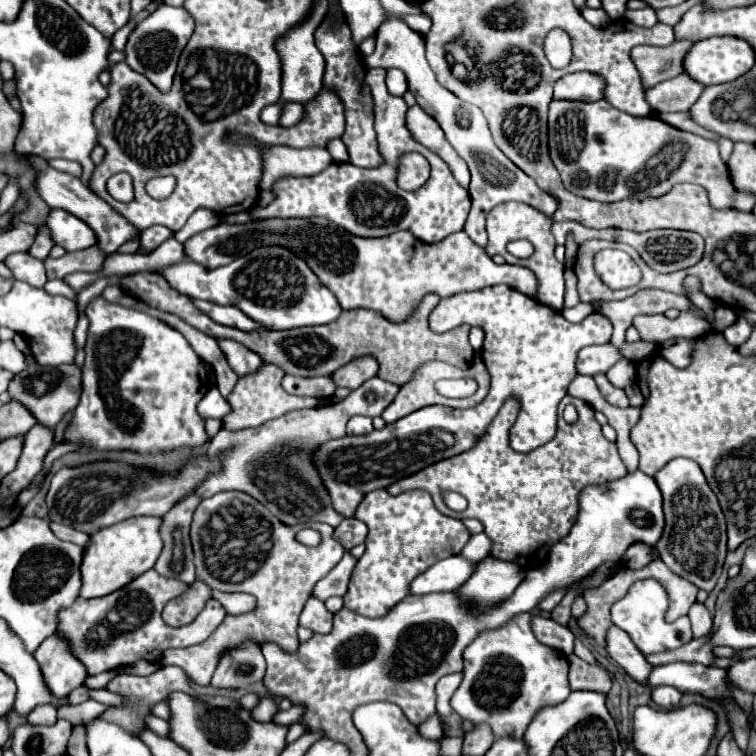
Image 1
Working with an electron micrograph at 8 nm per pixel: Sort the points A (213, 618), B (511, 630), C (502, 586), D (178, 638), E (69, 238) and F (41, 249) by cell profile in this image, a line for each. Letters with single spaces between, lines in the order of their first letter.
A D
B
C
E
F

